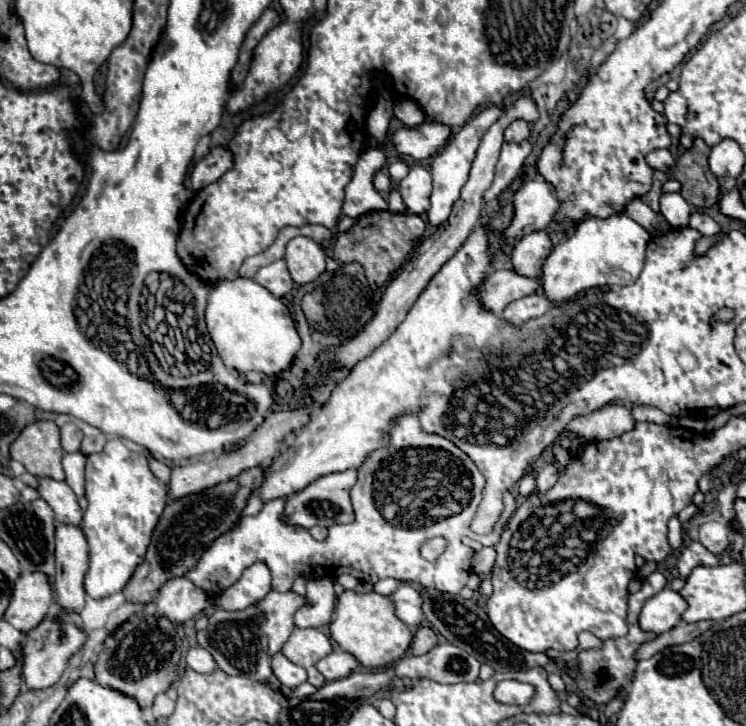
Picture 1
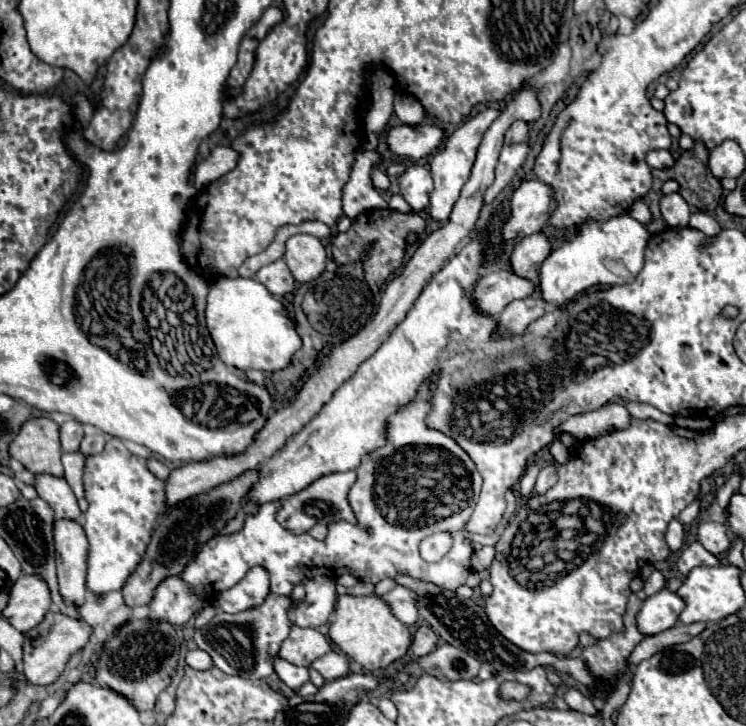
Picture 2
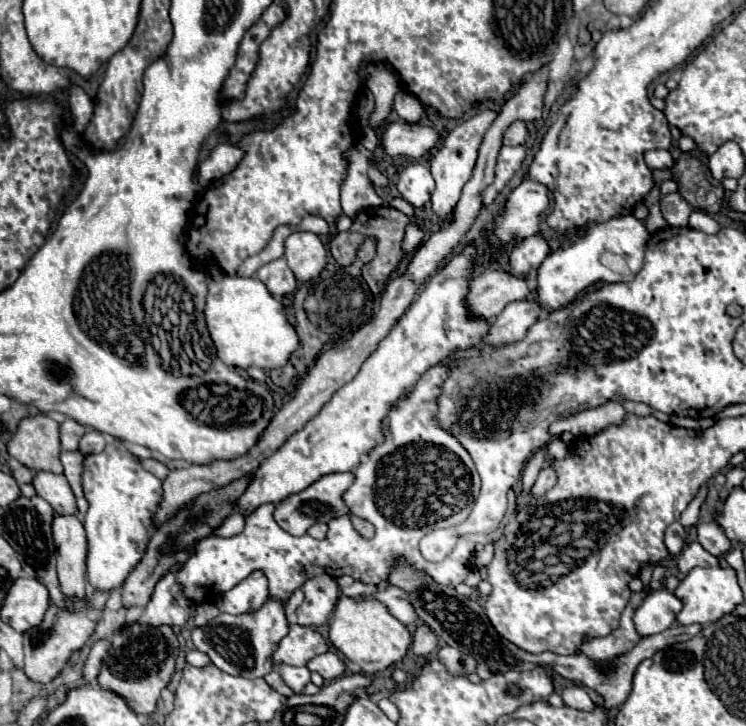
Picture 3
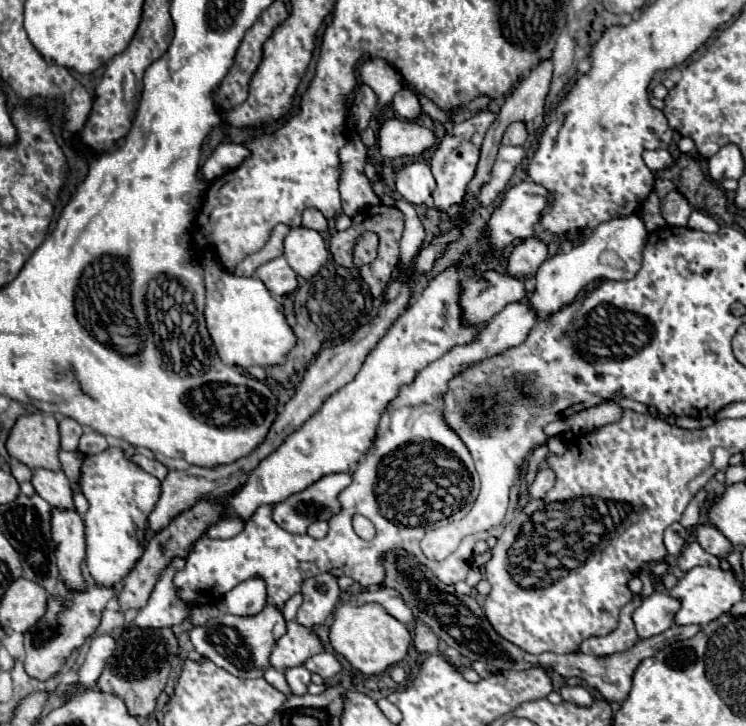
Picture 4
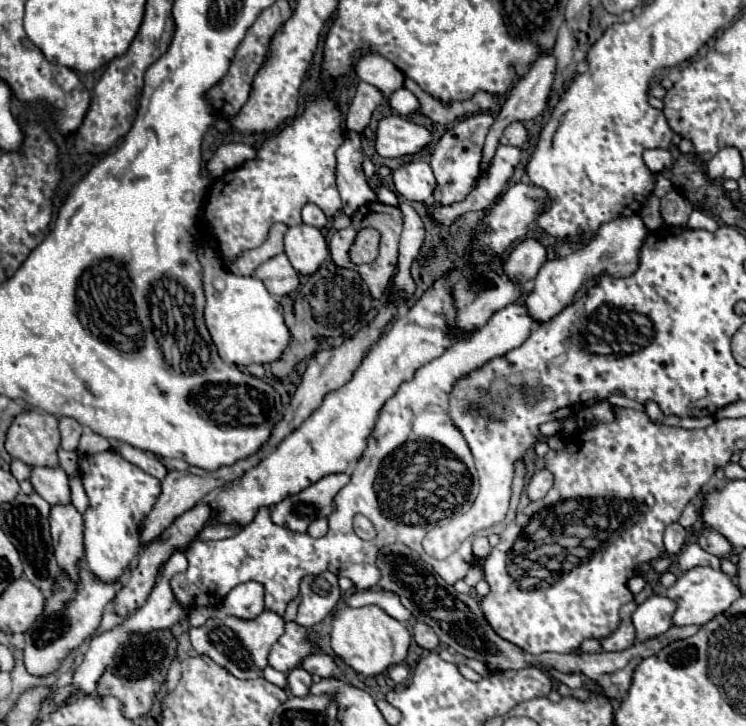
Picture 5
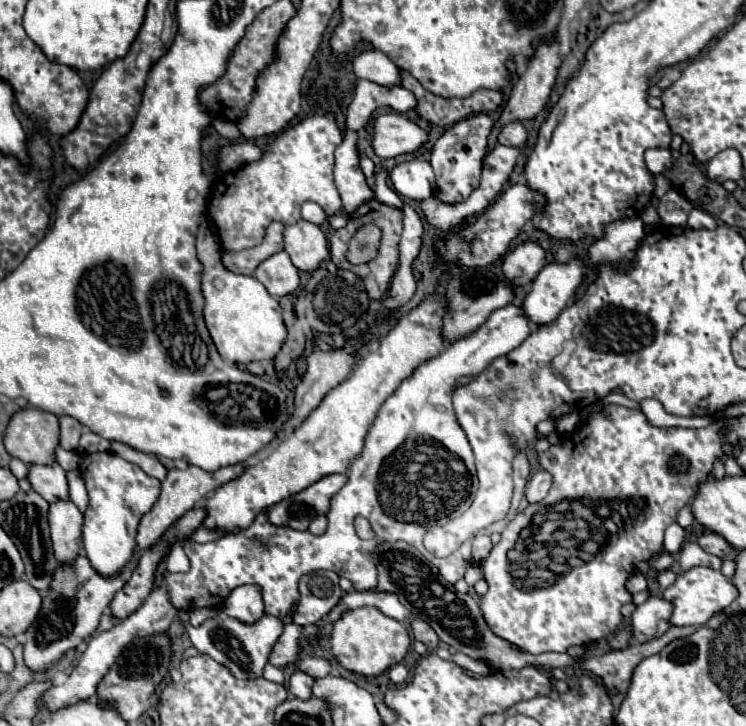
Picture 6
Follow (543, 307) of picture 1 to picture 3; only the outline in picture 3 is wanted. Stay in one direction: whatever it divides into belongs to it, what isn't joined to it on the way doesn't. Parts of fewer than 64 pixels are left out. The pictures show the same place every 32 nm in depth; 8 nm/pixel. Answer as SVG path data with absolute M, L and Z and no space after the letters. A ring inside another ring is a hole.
M534 298L508 304L500 312L500 316L492 320L492 328L486 336L486 342L494 346L502 346L508 342L522 340L528 328L540 318L540 314L542 314L542 306Z

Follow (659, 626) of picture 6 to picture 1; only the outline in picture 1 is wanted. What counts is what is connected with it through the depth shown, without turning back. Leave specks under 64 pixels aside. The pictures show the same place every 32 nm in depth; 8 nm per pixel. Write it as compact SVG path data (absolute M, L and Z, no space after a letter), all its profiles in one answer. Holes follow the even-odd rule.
M666 586L644 604L640 614L640 626L642 630L656 632L656 634L668 632L682 622L682 612L686 608L688 602L678 592Z

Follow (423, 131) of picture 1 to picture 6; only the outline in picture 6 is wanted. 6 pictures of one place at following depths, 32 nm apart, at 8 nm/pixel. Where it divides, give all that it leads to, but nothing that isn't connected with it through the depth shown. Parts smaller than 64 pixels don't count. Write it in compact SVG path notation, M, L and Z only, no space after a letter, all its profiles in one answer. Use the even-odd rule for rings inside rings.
M380 114L374 122L372 148L382 158L416 152L428 140L428 132L404 114Z

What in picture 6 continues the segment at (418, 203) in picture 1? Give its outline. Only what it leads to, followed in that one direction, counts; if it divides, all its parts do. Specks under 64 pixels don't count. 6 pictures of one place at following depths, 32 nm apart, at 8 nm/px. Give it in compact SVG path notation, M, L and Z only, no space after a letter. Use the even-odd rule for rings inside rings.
M410 160L390 170L396 192L408 200L428 200L434 194L436 182L432 166L426 160Z

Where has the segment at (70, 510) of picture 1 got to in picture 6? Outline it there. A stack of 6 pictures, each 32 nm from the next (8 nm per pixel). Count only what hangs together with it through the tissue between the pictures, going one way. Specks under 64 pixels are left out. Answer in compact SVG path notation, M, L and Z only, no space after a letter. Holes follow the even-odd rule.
M34 464L30 466L28 480L32 488L46 500L46 502L56 502L56 500L68 500L68 482L66 482L66 472L58 466L40 466Z

